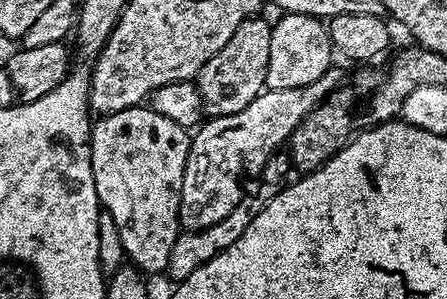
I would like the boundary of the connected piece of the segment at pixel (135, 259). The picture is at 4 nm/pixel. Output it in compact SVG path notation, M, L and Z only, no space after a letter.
M148 107L124 109L118 113L107 113L92 126L89 138L91 171L95 179L95 191L100 208L110 213L119 231L124 256L142 274L164 274L169 267L171 247L179 232L179 210L181 208L181 184L183 171L189 154L190 134L179 123L171 123L167 115L159 115Z

